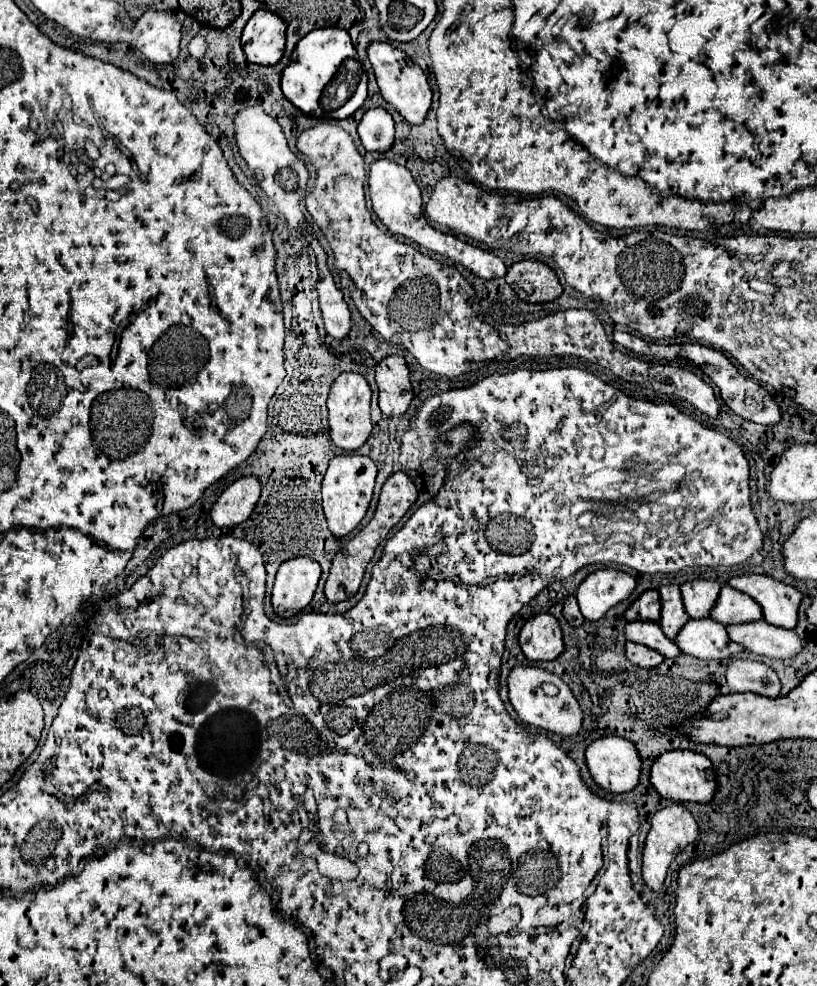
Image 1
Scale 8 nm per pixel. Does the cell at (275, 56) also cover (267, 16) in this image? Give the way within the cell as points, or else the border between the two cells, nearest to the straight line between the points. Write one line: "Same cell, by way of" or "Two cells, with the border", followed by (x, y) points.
Same cell, by way of (266, 49), (266, 34)

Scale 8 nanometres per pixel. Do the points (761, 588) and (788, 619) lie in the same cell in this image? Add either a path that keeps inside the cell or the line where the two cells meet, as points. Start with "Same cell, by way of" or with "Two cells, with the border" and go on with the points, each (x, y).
Same cell, by way of (762, 587), (771, 602)

